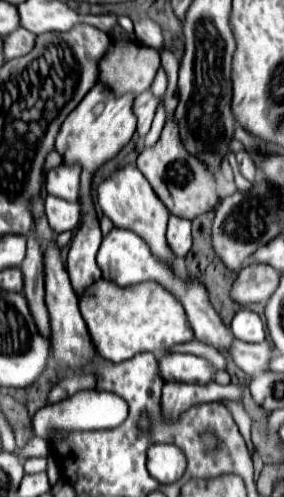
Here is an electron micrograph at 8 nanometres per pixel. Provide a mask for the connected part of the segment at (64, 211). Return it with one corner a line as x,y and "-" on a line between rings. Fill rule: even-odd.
46,197
46,217
54,233
74,231
80,223
80,205
58,197

